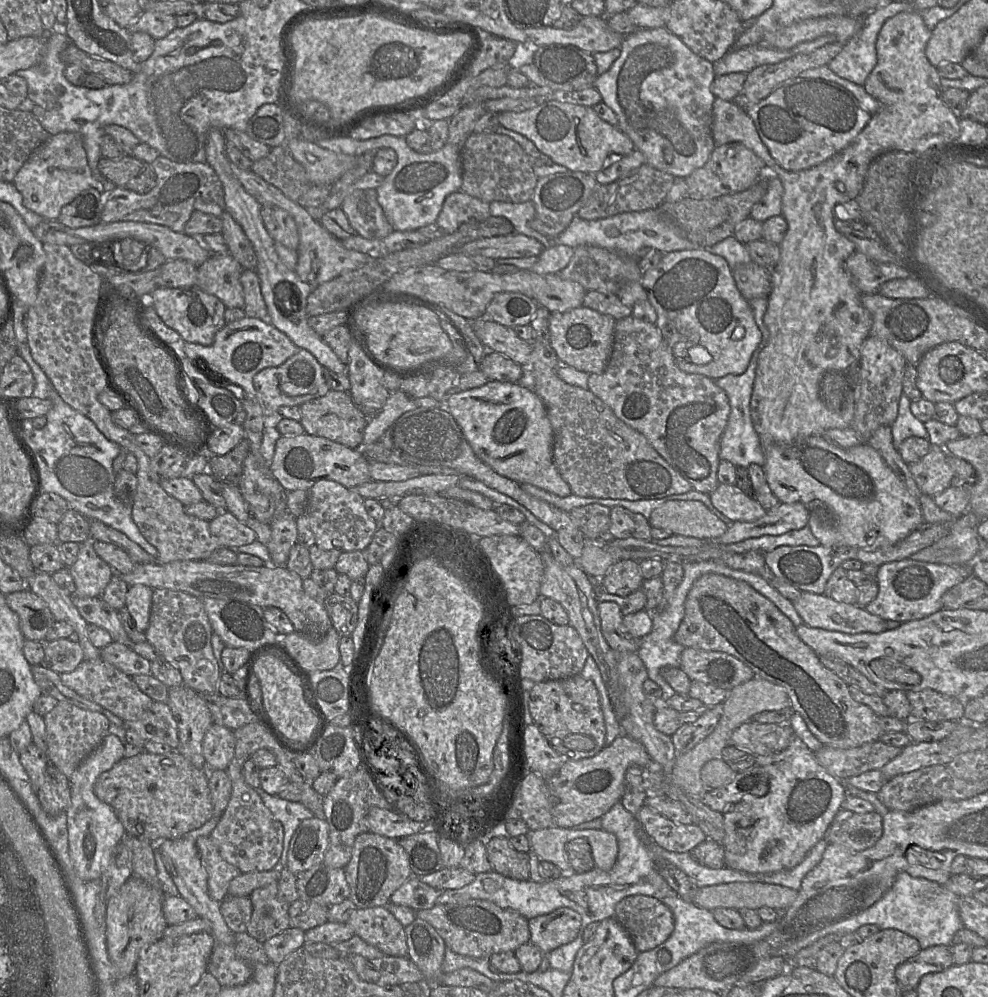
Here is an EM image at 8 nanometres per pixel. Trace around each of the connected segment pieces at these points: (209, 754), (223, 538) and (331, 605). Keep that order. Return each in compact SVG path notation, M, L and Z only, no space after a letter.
M213 723L202 742L206 770L227 770L235 753L234 731Z
M219 511L209 524L210 532L219 538L221 547L237 548L251 544L257 539L254 530L241 523L228 511Z
M329 593L324 601L325 609L340 637L351 636L358 618L358 603L351 596Z

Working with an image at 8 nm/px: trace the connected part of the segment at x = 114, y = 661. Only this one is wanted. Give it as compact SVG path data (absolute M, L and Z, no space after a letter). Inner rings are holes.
M120 642L101 649L101 657L128 676L151 674L151 662Z

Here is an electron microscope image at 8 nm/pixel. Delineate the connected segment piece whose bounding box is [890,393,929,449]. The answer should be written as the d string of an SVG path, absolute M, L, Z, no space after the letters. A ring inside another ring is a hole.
M902 393L898 406L898 415L894 423L890 426L892 440L895 448L911 436L929 439L924 423L918 420L910 410L911 400Z

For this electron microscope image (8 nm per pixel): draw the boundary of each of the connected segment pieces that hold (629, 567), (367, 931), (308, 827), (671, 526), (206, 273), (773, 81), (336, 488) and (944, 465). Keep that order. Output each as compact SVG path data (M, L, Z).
M619 560L601 579L601 587L609 594L626 597L641 589L643 581L638 561Z
M385 906L356 909L347 924L385 956L408 957L405 927Z
M314 816L302 821L290 841L287 868L297 875L323 863L328 842L326 820Z
M694 500L668 501L654 509L648 521L651 527L697 539L716 539L728 530L702 502Z
M212 254L197 270L197 284L219 298L226 308L244 308L242 266L229 254Z
M839 42L828 43L808 54L797 54L776 64L764 64L747 73L741 91L734 98L741 108L750 108L771 94L786 80L798 77L807 69L824 65L843 49Z
M325 479L318 480L308 490L304 517L315 536L316 545L324 550L363 551L379 526L366 512L364 498L356 489Z
M931 445L924 457L909 464L909 470L920 491L931 497L948 488L955 474L947 461L947 451L938 445Z

